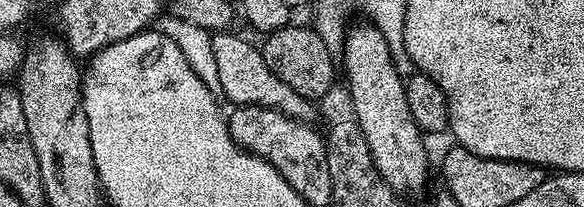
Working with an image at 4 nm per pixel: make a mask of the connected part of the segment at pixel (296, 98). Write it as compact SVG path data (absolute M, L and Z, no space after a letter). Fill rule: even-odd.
M232 30L218 31L213 35L213 48L215 49L215 63L219 65L219 85L223 85L223 96L230 99L230 104L246 107L247 105L259 105L267 109L275 109L292 119L308 120L314 104L303 98L287 81L279 81L275 73L267 65L265 58L261 56L260 46L248 43L241 35L233 35Z

